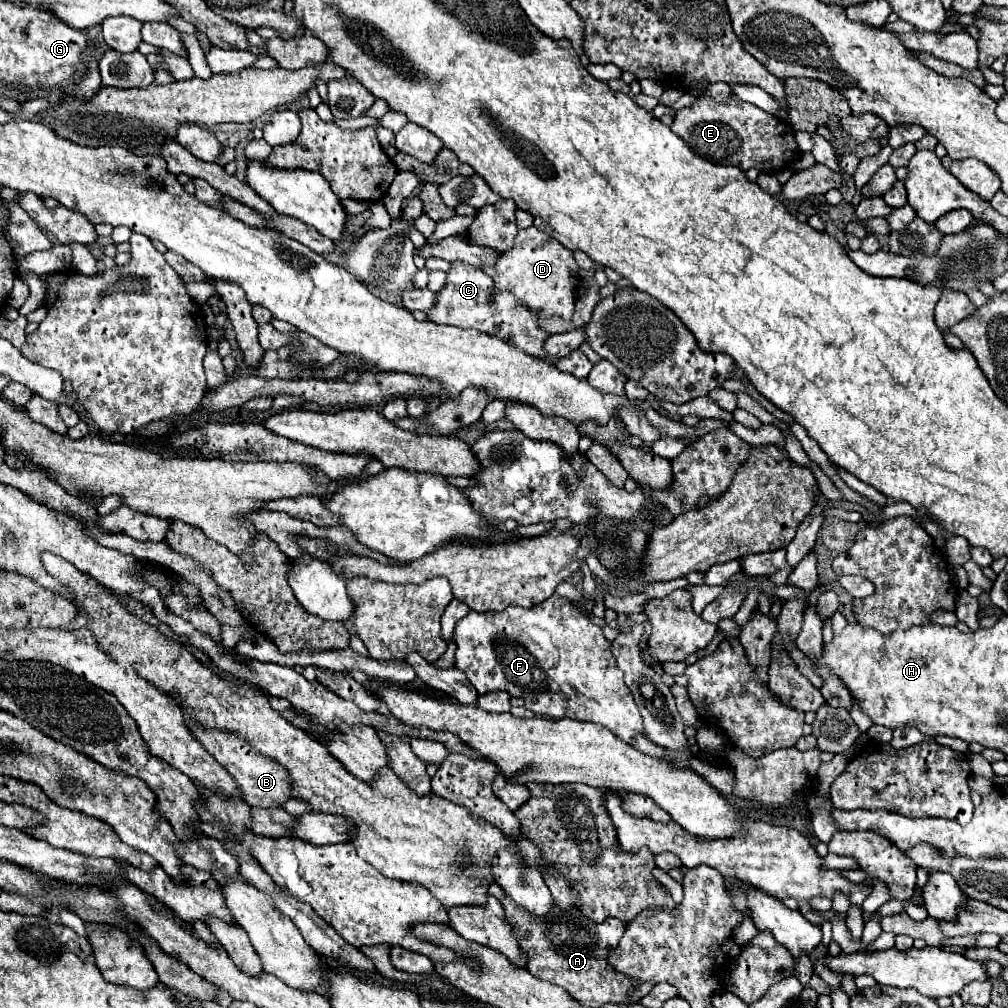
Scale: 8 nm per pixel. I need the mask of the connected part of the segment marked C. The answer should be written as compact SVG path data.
M452 262L450 270L446 272L446 284L438 292L436 304L430 310L426 310L426 316L436 324L476 328L480 332L486 332L488 336L506 340L514 348L524 350L536 358L544 358L544 342L550 338L550 334L540 328L536 312L516 302L512 292L496 290L494 280L488 274L484 274L484 270L472 268L466 262Z

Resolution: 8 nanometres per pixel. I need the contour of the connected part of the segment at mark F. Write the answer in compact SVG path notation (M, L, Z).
M552 594L548 600L532 608L510 606L502 612L484 614L470 610L468 616L458 620L454 628L454 640L458 644L456 668L466 674L478 694L504 690L510 696L524 698L526 708L538 716L598 722L636 750L656 758L664 758L664 748L648 742L648 738L642 734L642 718L638 706L632 698L632 692L628 692L624 678L616 668L616 662L612 660L610 642L604 638L602 628L588 616L584 616L568 598Z

